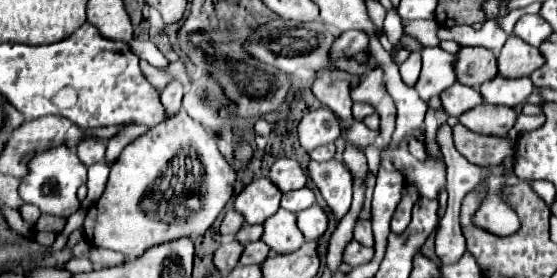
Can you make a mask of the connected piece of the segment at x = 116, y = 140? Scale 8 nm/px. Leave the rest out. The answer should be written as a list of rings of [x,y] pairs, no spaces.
[[[133,125],[133,127],[125,127],[123,131],[119,131],[117,135],[113,135],[111,139],[109,139],[109,143],[107,143],[107,155],[105,155],[105,163],[115,163],[115,159],[119,157],[119,153],[123,151],[123,147],[127,145],[127,143],[131,143],[133,139],[137,139],[137,137],[141,137],[141,135],[145,135],[149,131],[149,127],[147,125]]]

